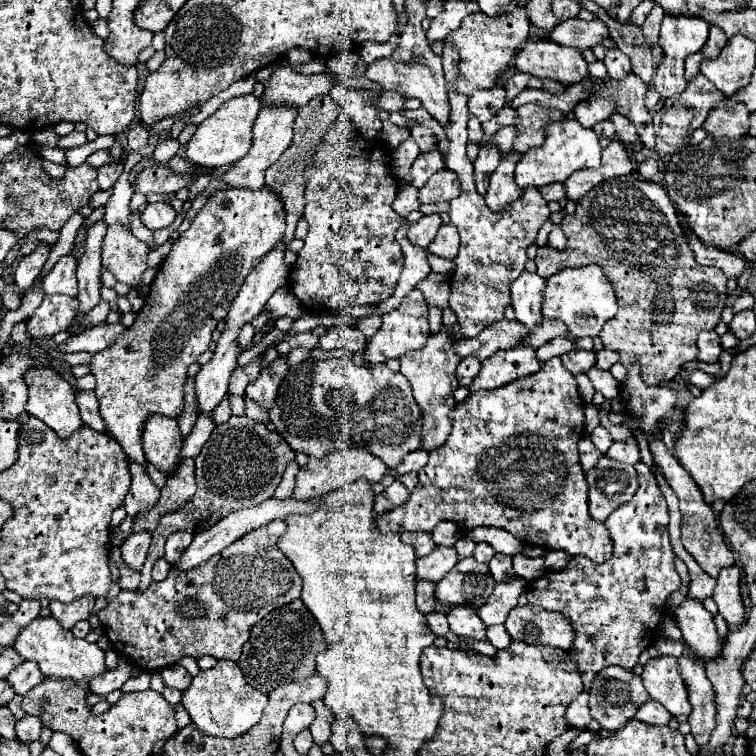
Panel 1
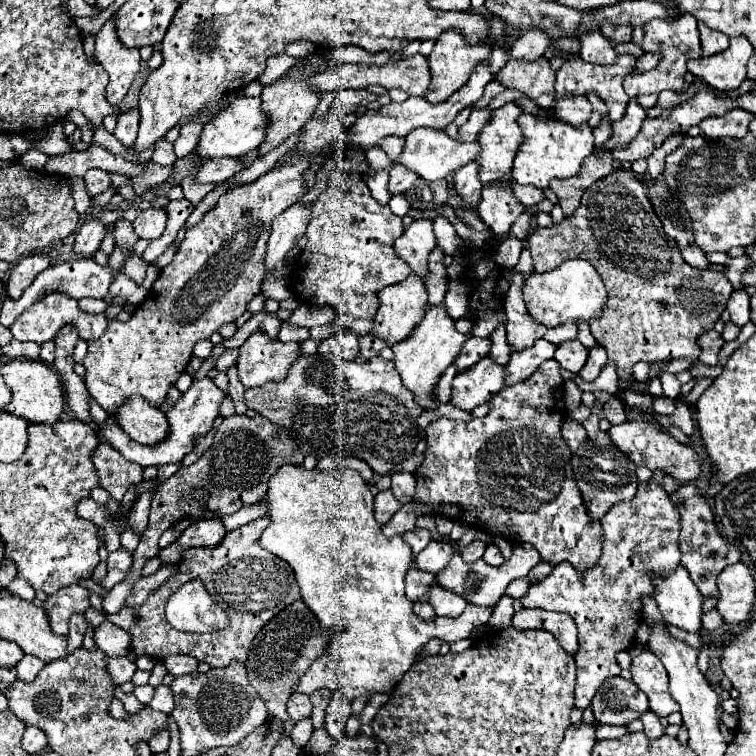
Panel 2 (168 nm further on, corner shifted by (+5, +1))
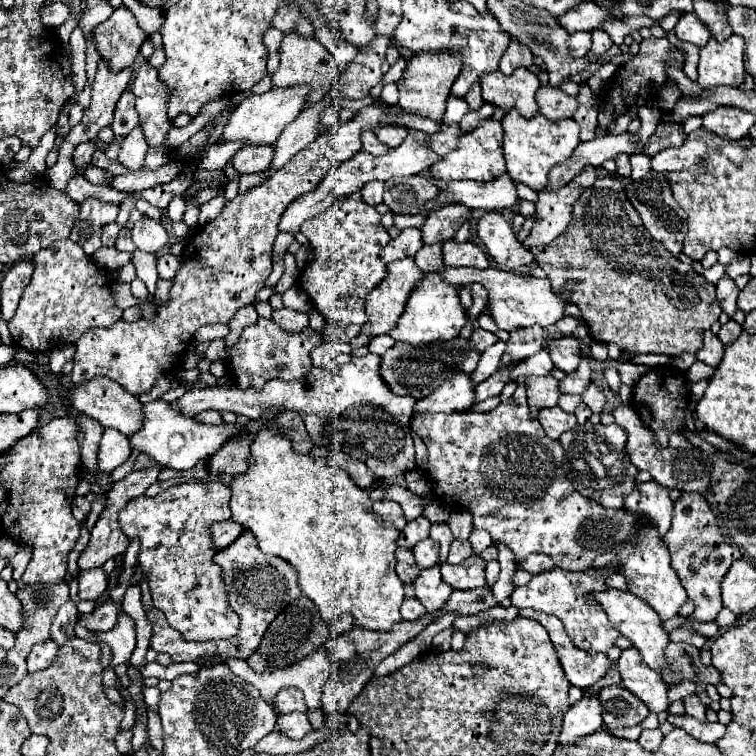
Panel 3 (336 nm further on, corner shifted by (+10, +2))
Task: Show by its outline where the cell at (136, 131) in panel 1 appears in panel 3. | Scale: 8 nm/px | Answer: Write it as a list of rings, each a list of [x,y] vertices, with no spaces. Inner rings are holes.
[[[124,92],[116,104],[114,110],[114,122],[112,122],[112,130],[116,136],[124,138],[130,130],[134,130],[138,124],[138,112],[134,108],[134,94],[132,92]]]

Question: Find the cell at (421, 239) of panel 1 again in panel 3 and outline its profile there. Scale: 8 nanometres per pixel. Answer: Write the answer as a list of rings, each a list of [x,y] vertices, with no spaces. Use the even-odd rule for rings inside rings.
[[[406,228],[400,232],[398,238],[394,238],[384,250],[382,250],[382,262],[390,264],[398,258],[416,256],[416,252],[422,248],[422,232],[420,228]]]

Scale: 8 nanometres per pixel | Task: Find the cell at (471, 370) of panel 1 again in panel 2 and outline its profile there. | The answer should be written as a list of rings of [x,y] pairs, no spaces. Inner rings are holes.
[[[469,337],[457,357],[457,367],[459,371],[465,371],[467,367],[475,365],[479,359],[483,359],[491,349],[491,339],[481,339],[481,337]]]

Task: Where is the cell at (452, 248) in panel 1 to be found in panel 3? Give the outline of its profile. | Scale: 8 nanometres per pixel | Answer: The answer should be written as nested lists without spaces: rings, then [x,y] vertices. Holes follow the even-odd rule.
[[[444,266],[442,270],[438,270],[438,274],[442,276],[442,280],[450,282],[450,284],[472,284],[472,282],[480,282],[490,296],[490,312],[492,318],[496,320],[500,330],[514,330],[520,326],[534,326],[540,324],[542,328],[554,326],[560,318],[564,318],[564,310],[570,304],[568,296],[572,294],[574,286],[578,282],[570,280],[566,282],[566,290],[564,292],[552,292],[550,280],[548,278],[532,278],[532,276],[522,276],[516,272],[506,272],[500,268],[486,268],[486,270],[476,270],[476,268],[452,268],[452,266]]]

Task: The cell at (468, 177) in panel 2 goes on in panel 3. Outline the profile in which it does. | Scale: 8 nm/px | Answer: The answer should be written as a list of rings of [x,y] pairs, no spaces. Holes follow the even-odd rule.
[[[450,202],[438,210],[432,210],[422,226],[424,244],[450,240],[454,232],[464,224],[464,220],[470,218],[470,212],[472,210],[468,206],[462,206],[458,202]]]

